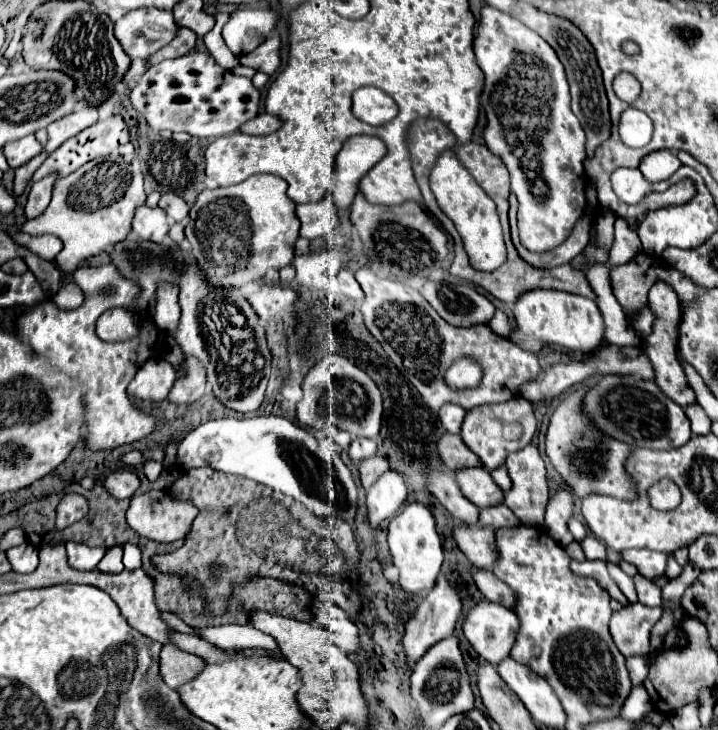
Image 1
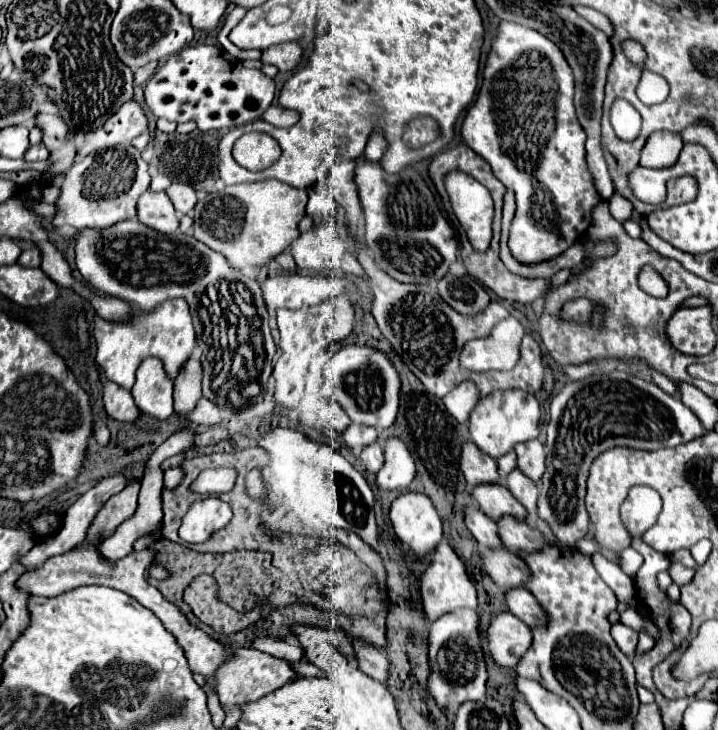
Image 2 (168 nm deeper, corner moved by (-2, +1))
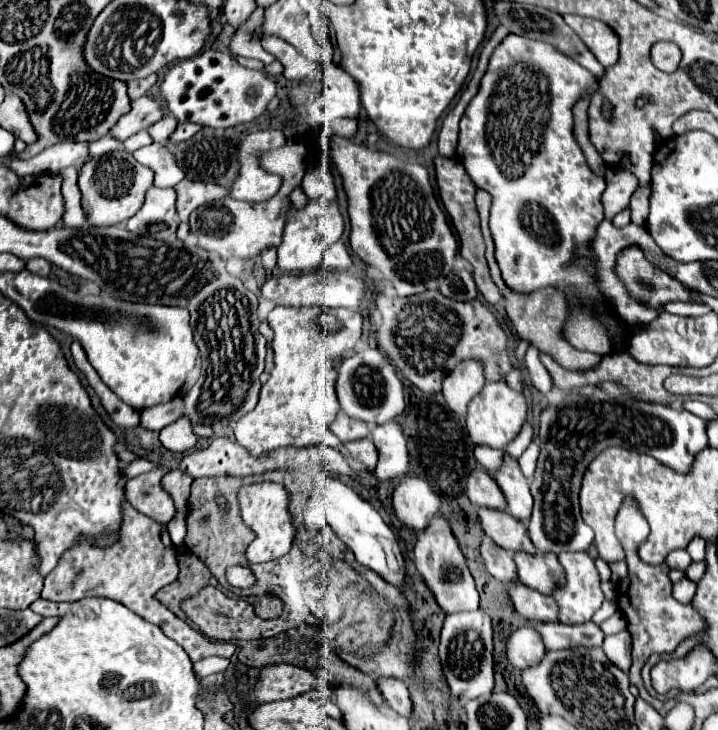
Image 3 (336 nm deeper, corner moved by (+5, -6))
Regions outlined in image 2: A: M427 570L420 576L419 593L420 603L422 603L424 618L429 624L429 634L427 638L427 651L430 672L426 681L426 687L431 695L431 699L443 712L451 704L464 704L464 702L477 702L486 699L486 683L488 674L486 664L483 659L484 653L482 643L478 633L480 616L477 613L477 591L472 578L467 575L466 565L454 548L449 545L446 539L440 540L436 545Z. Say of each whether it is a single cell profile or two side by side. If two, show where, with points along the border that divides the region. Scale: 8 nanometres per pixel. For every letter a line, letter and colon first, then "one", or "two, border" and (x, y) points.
A: two, border (475, 610), (466, 607), (457, 608), (444, 613), (429, 624)

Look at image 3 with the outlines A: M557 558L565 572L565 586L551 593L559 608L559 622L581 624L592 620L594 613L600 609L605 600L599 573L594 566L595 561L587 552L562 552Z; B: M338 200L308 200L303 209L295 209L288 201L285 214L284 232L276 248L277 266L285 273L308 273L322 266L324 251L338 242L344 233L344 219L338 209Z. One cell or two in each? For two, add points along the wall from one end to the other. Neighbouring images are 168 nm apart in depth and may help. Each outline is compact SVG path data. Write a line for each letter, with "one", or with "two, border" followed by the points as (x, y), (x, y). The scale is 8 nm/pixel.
A: one
B: one

